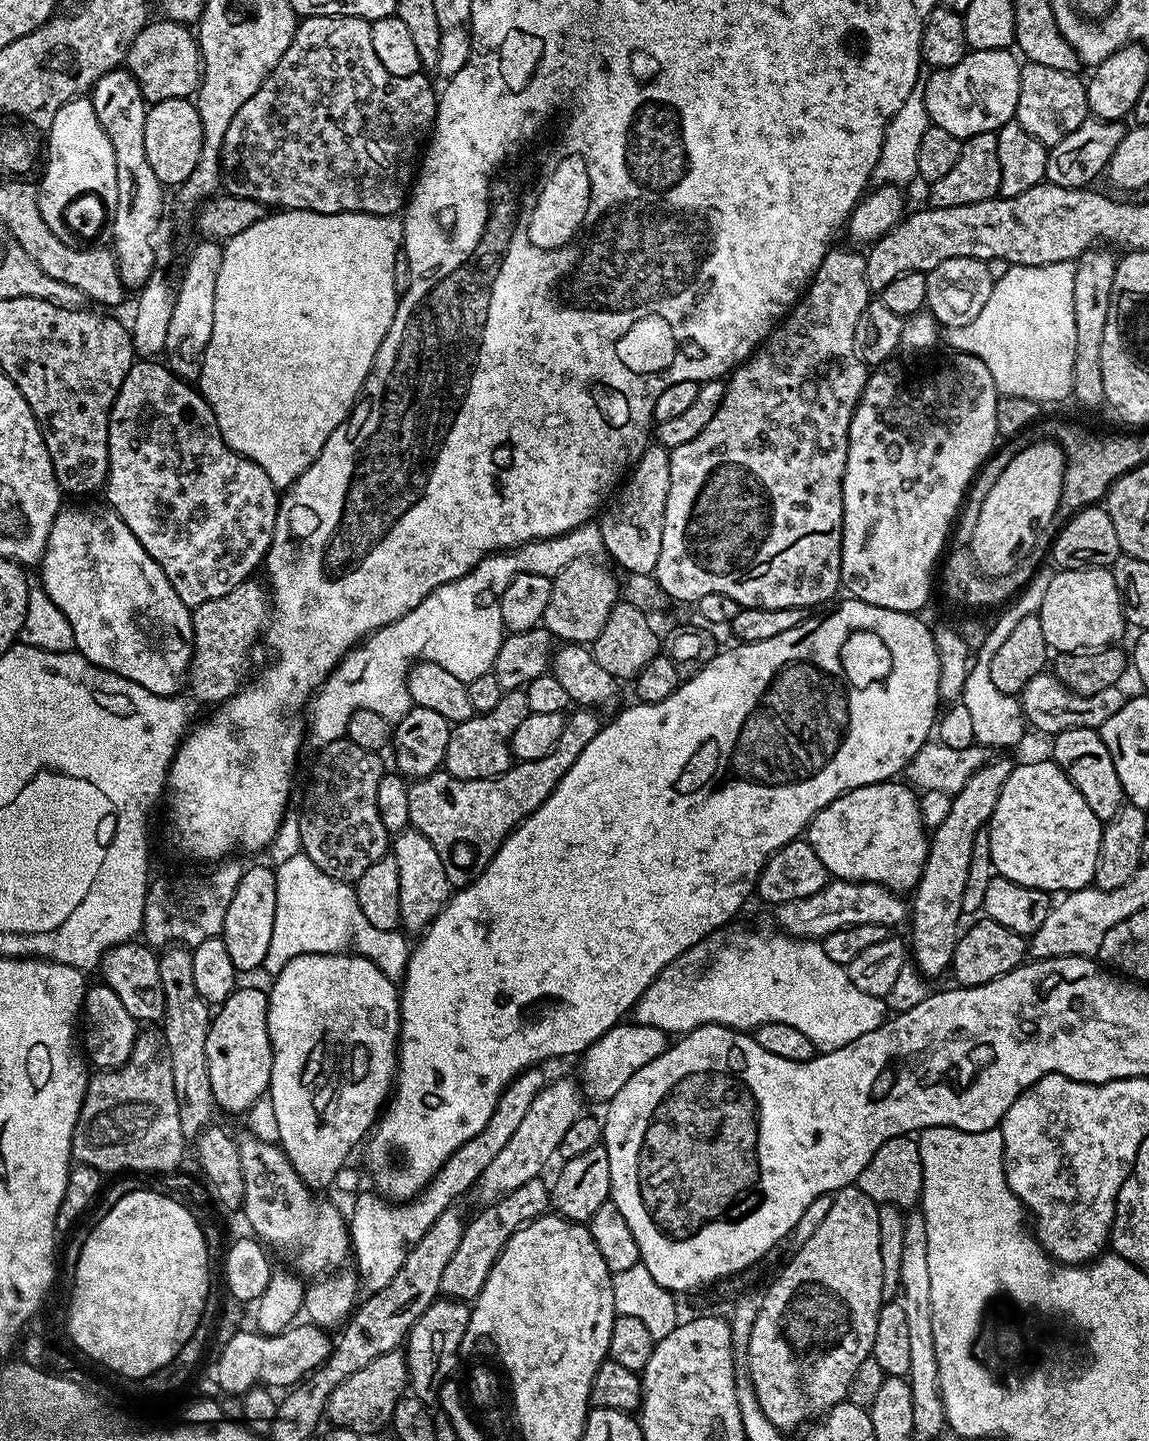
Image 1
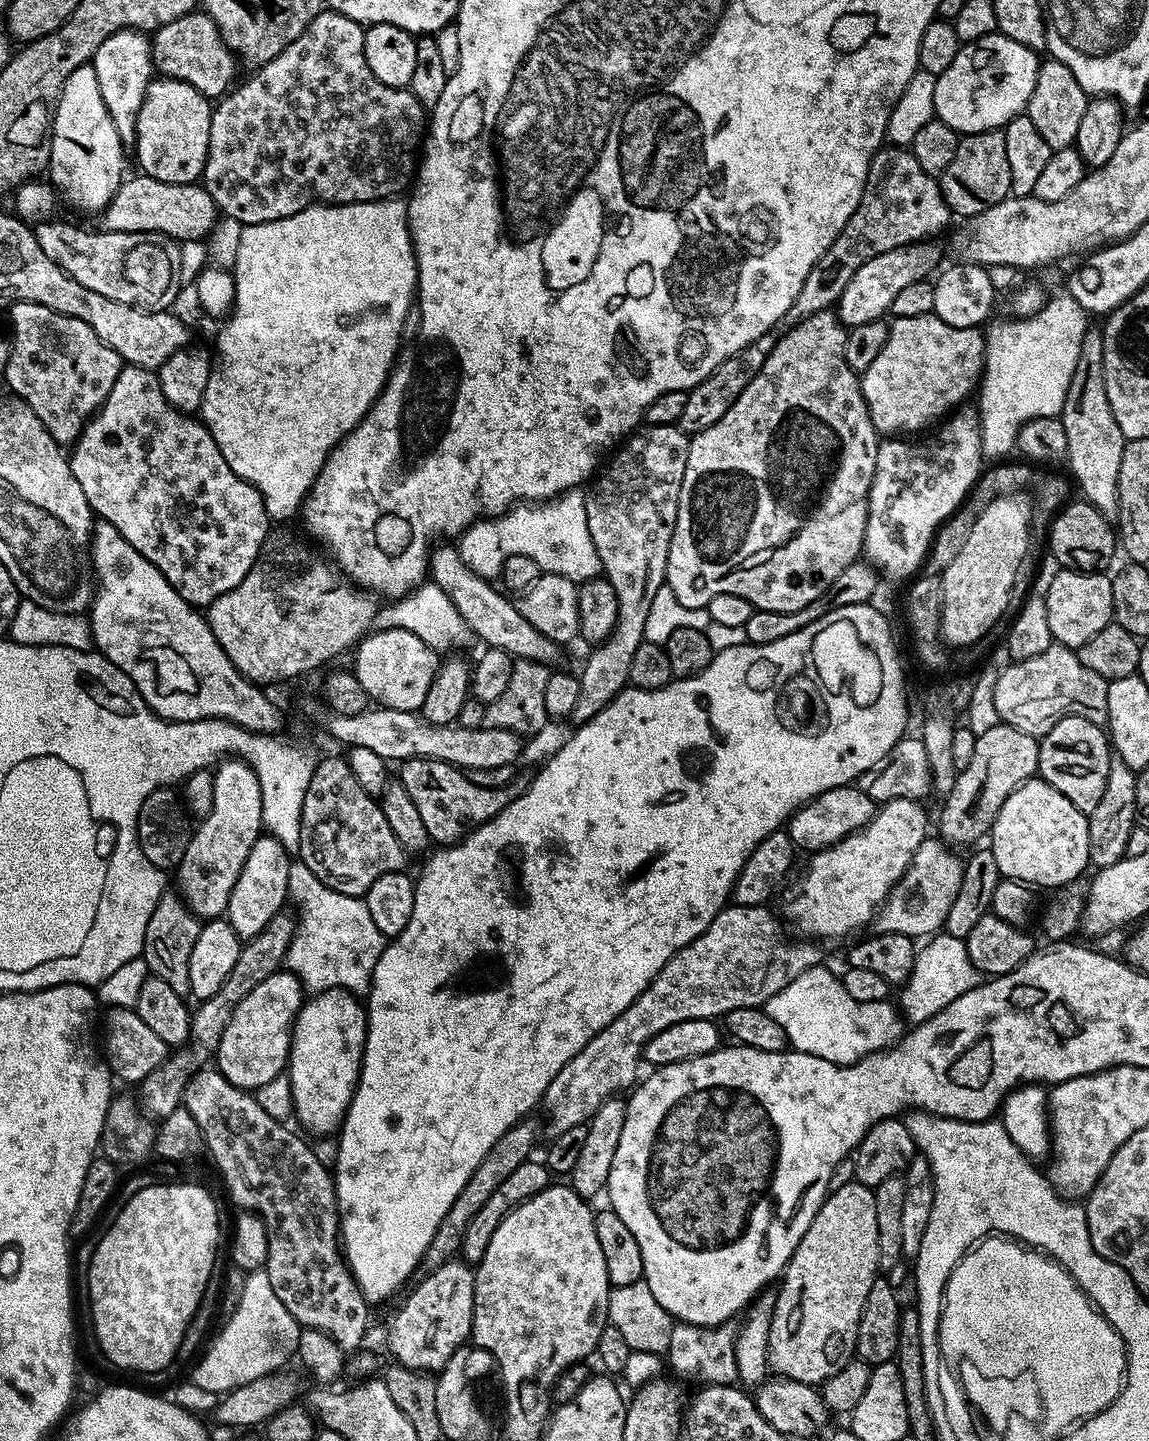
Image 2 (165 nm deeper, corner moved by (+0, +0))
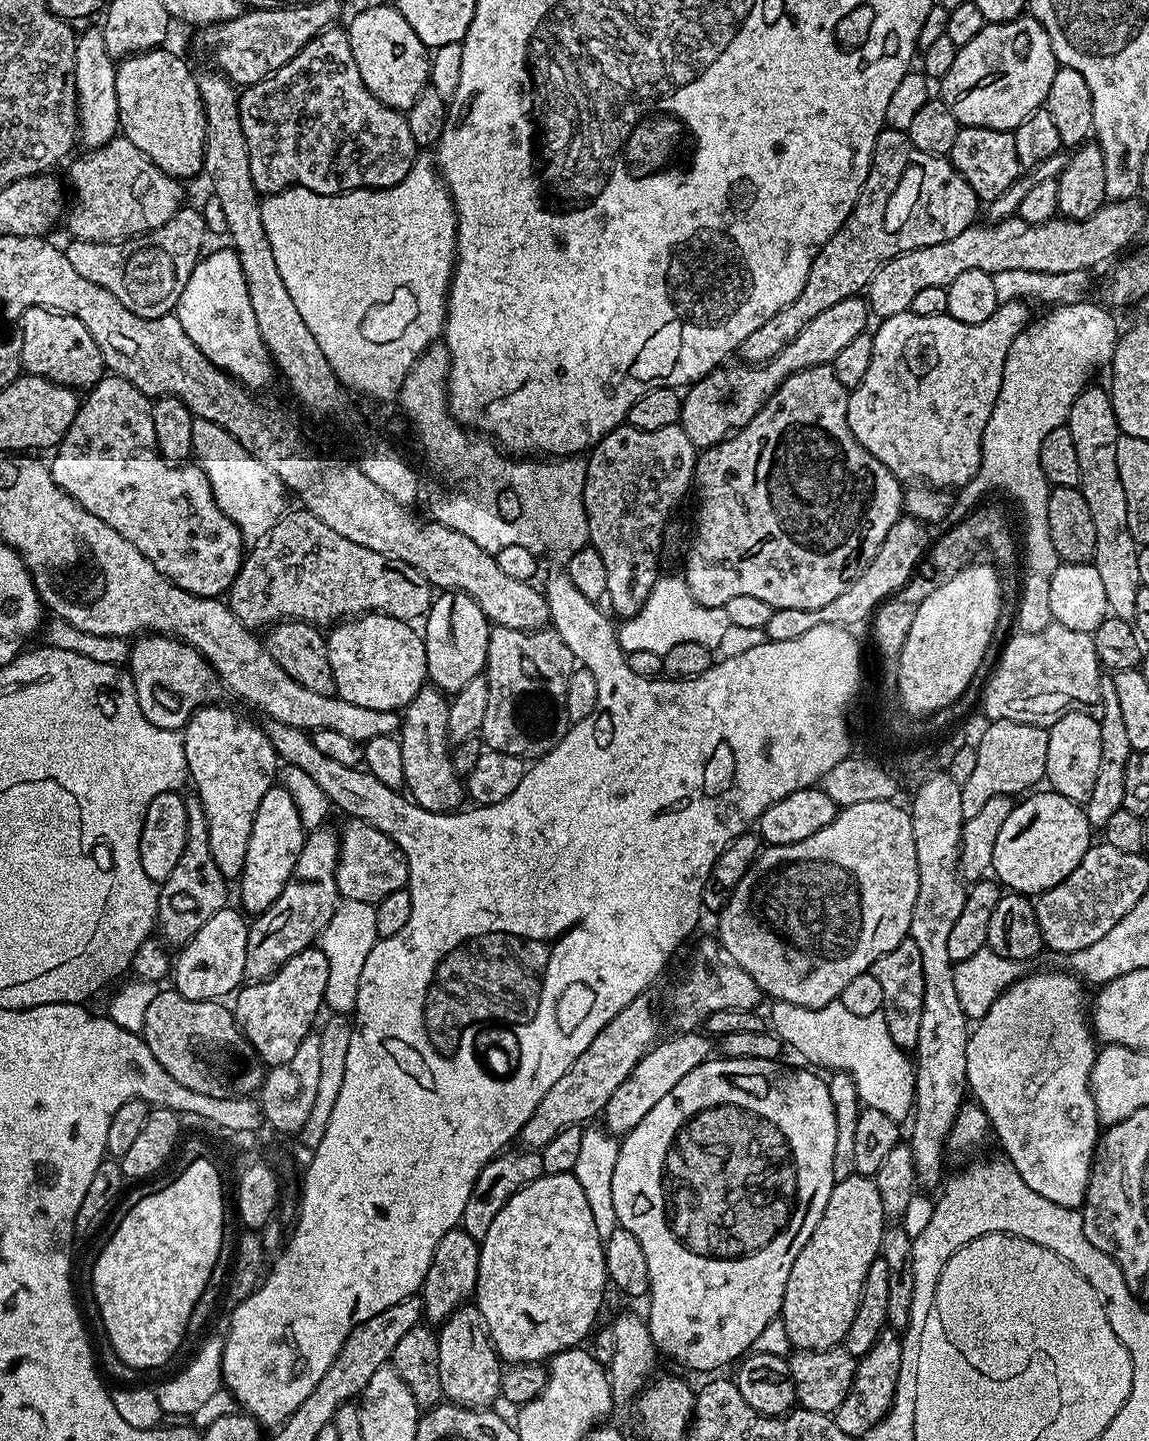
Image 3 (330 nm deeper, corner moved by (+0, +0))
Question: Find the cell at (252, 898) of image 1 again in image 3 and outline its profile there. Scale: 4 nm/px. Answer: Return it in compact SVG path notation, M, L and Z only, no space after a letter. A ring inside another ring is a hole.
M273 786L266 790L261 804L258 805L258 814L254 814L254 830L250 830L250 846L246 846L246 866L238 878L239 907L245 913L252 912L253 917L258 917L270 910L274 902L278 902L278 894L286 890L290 874L294 874L294 862L298 862L298 854L302 854L305 835L298 807L286 788Z

